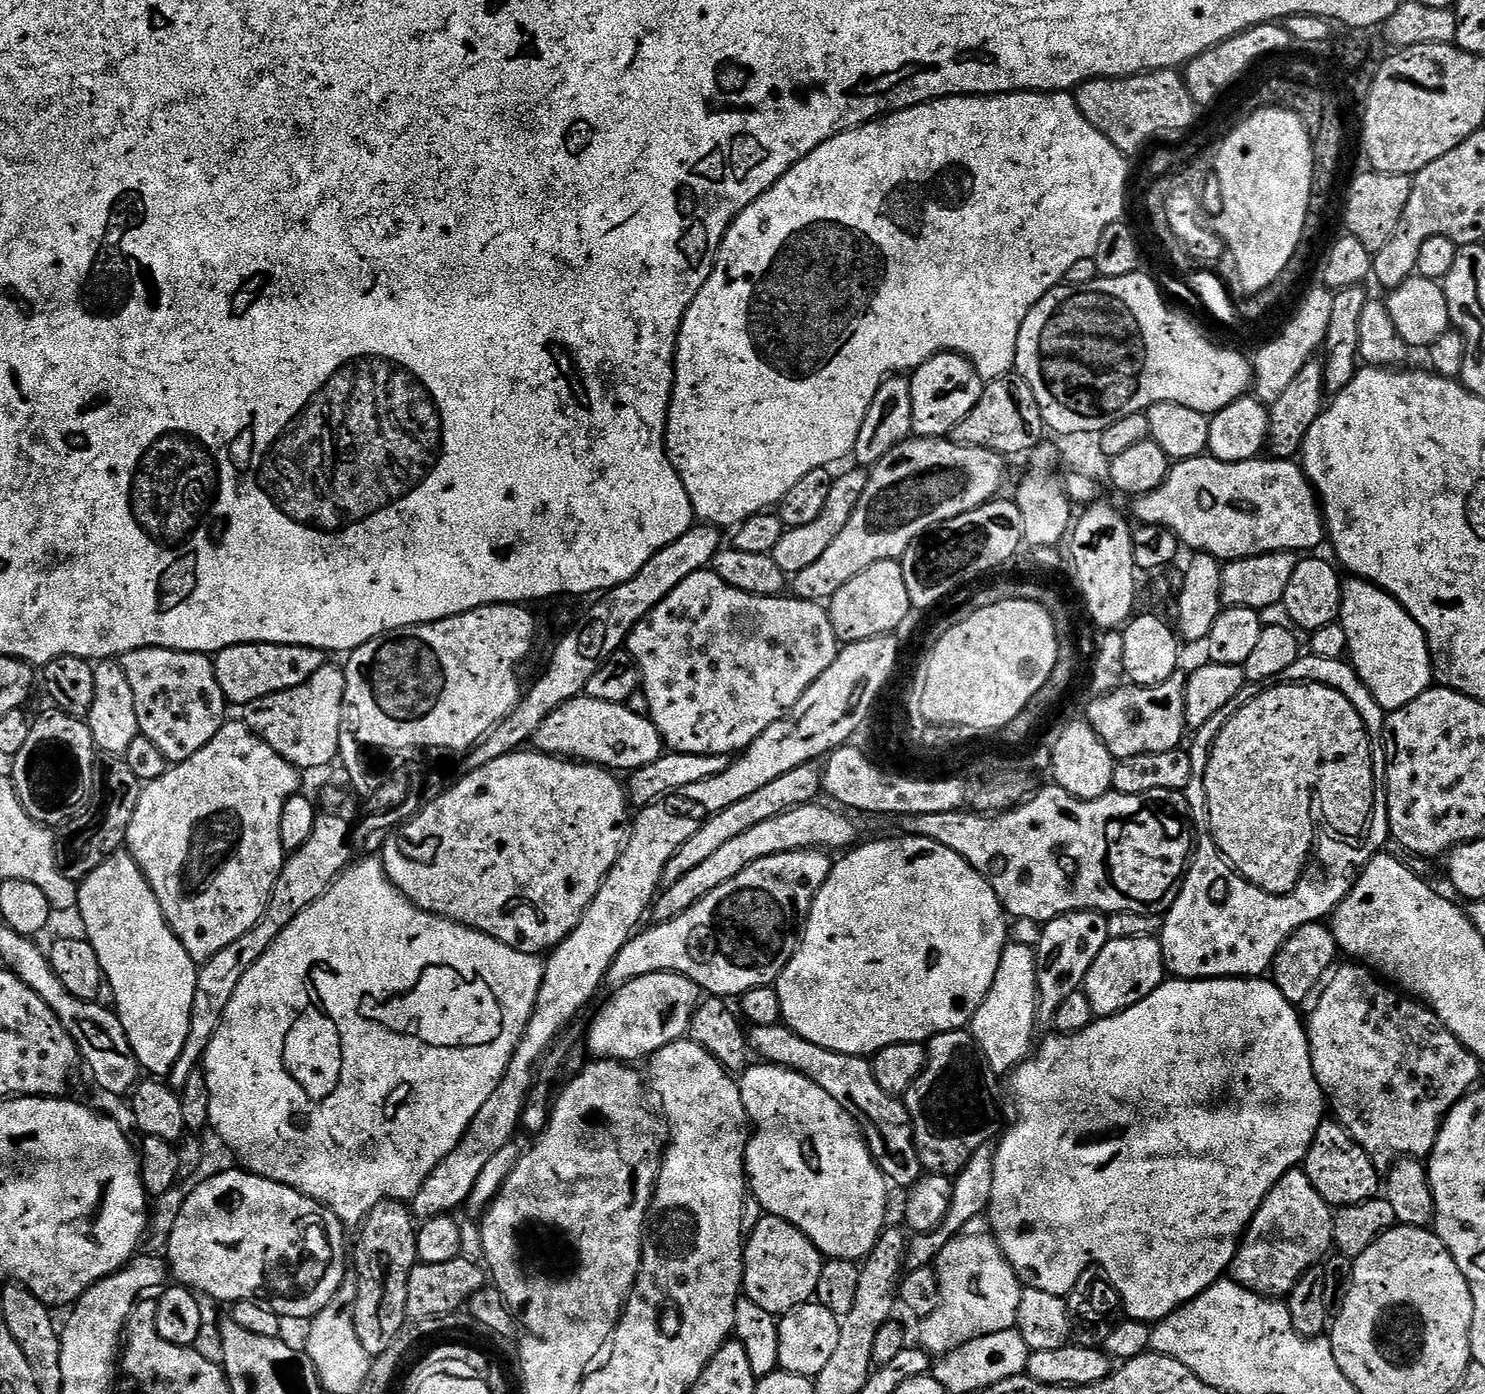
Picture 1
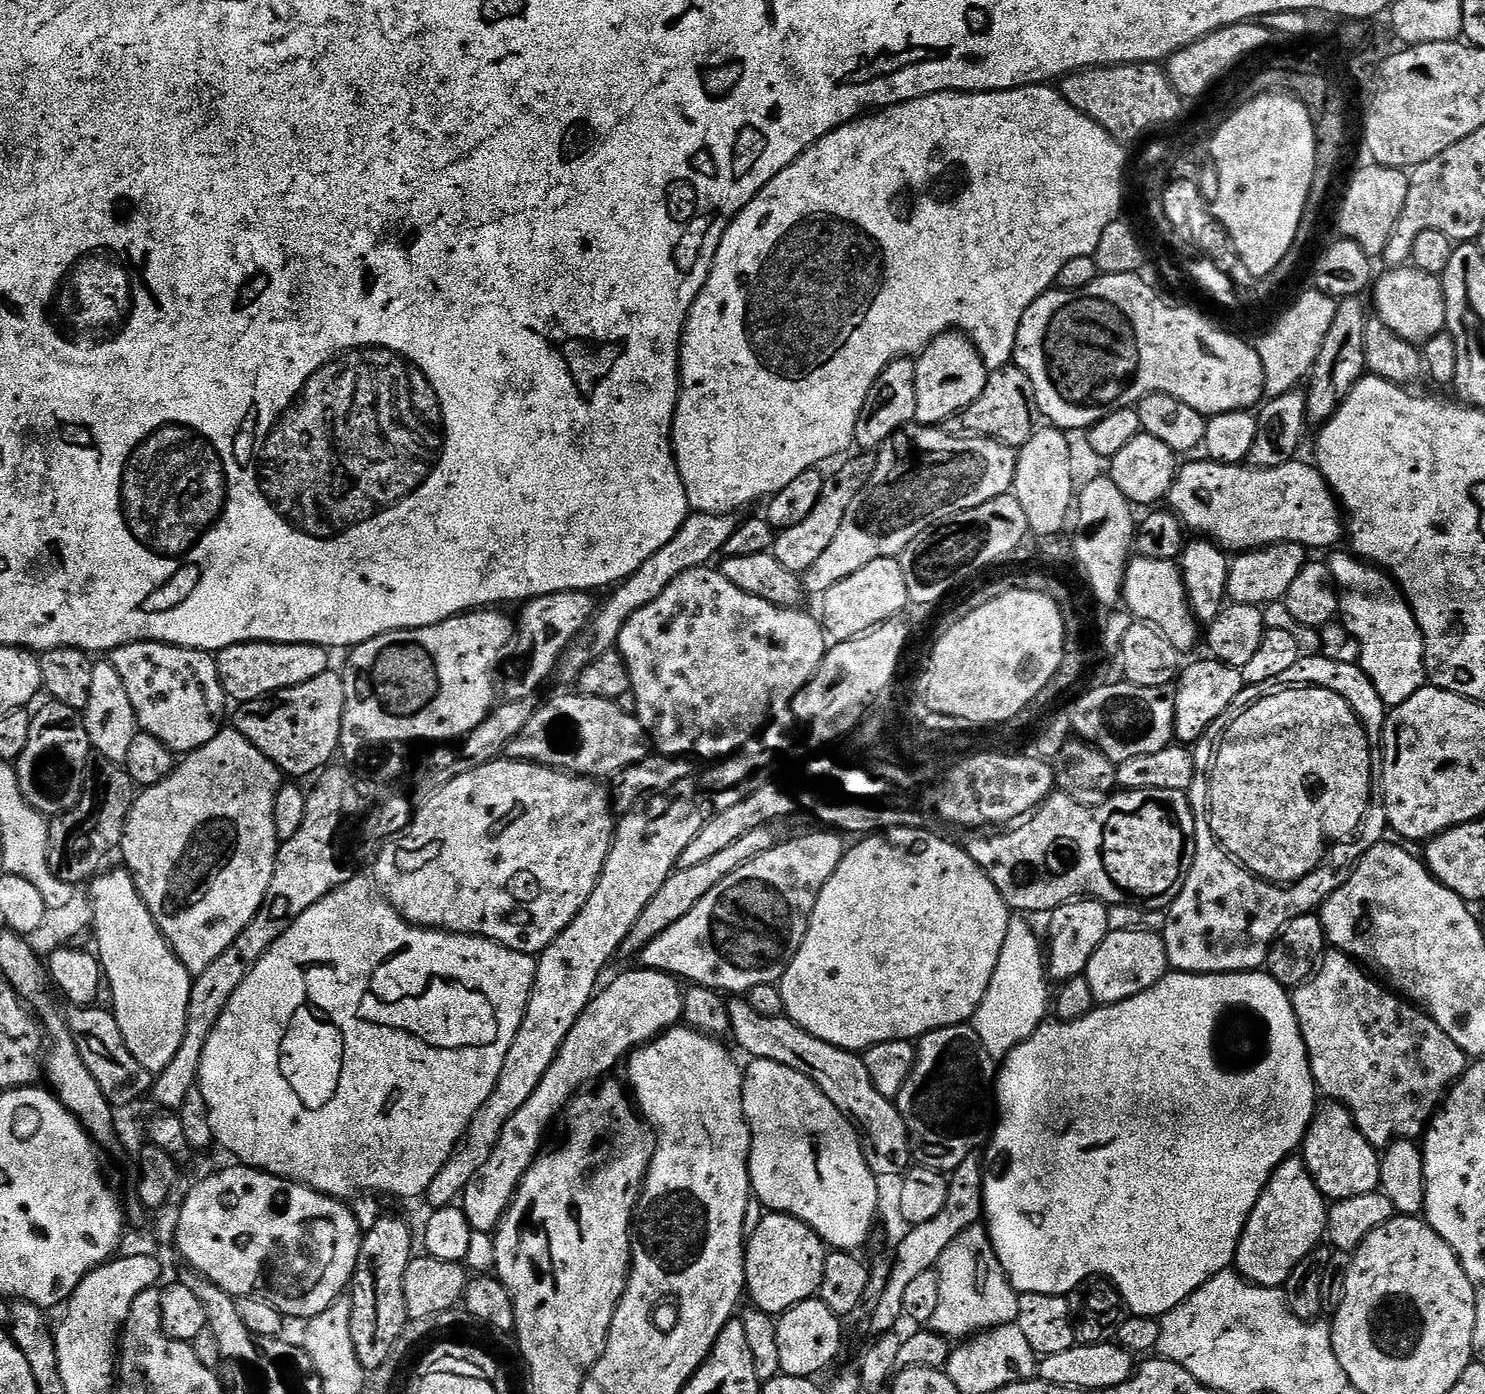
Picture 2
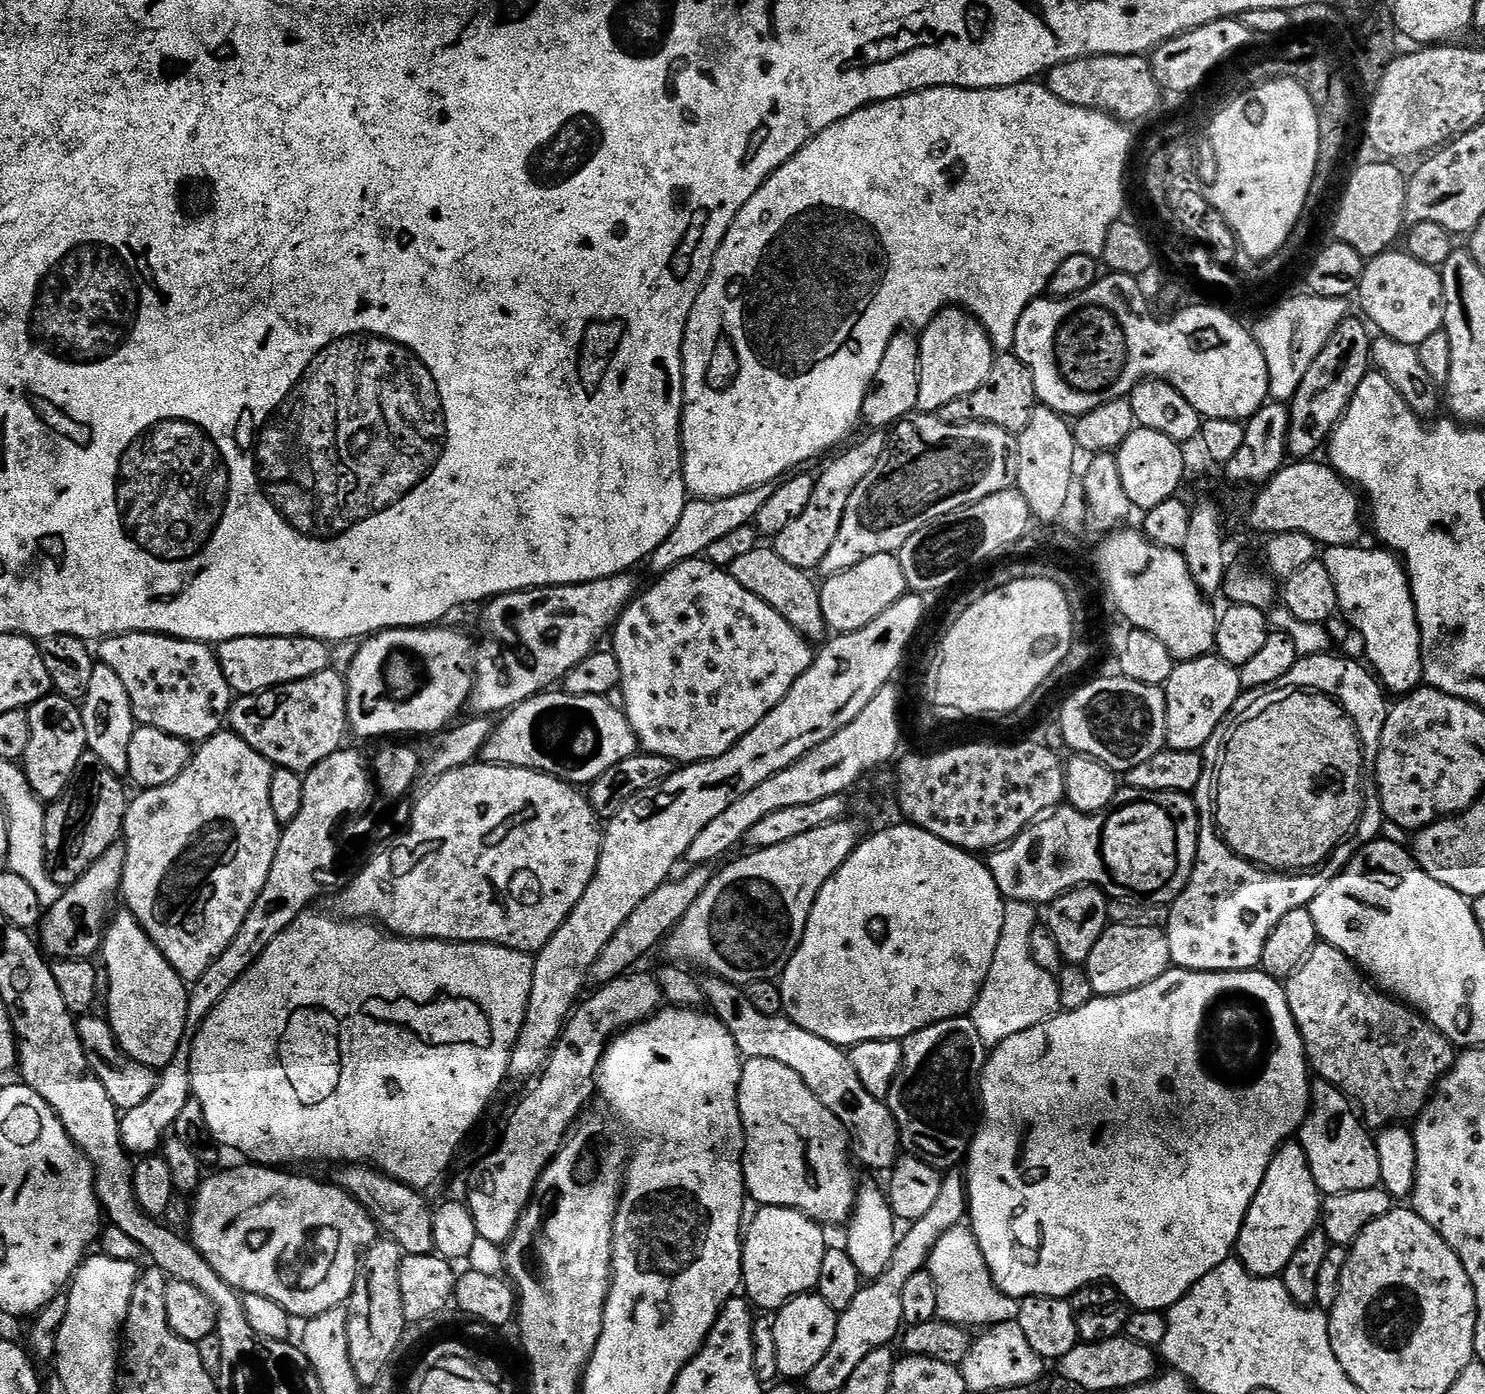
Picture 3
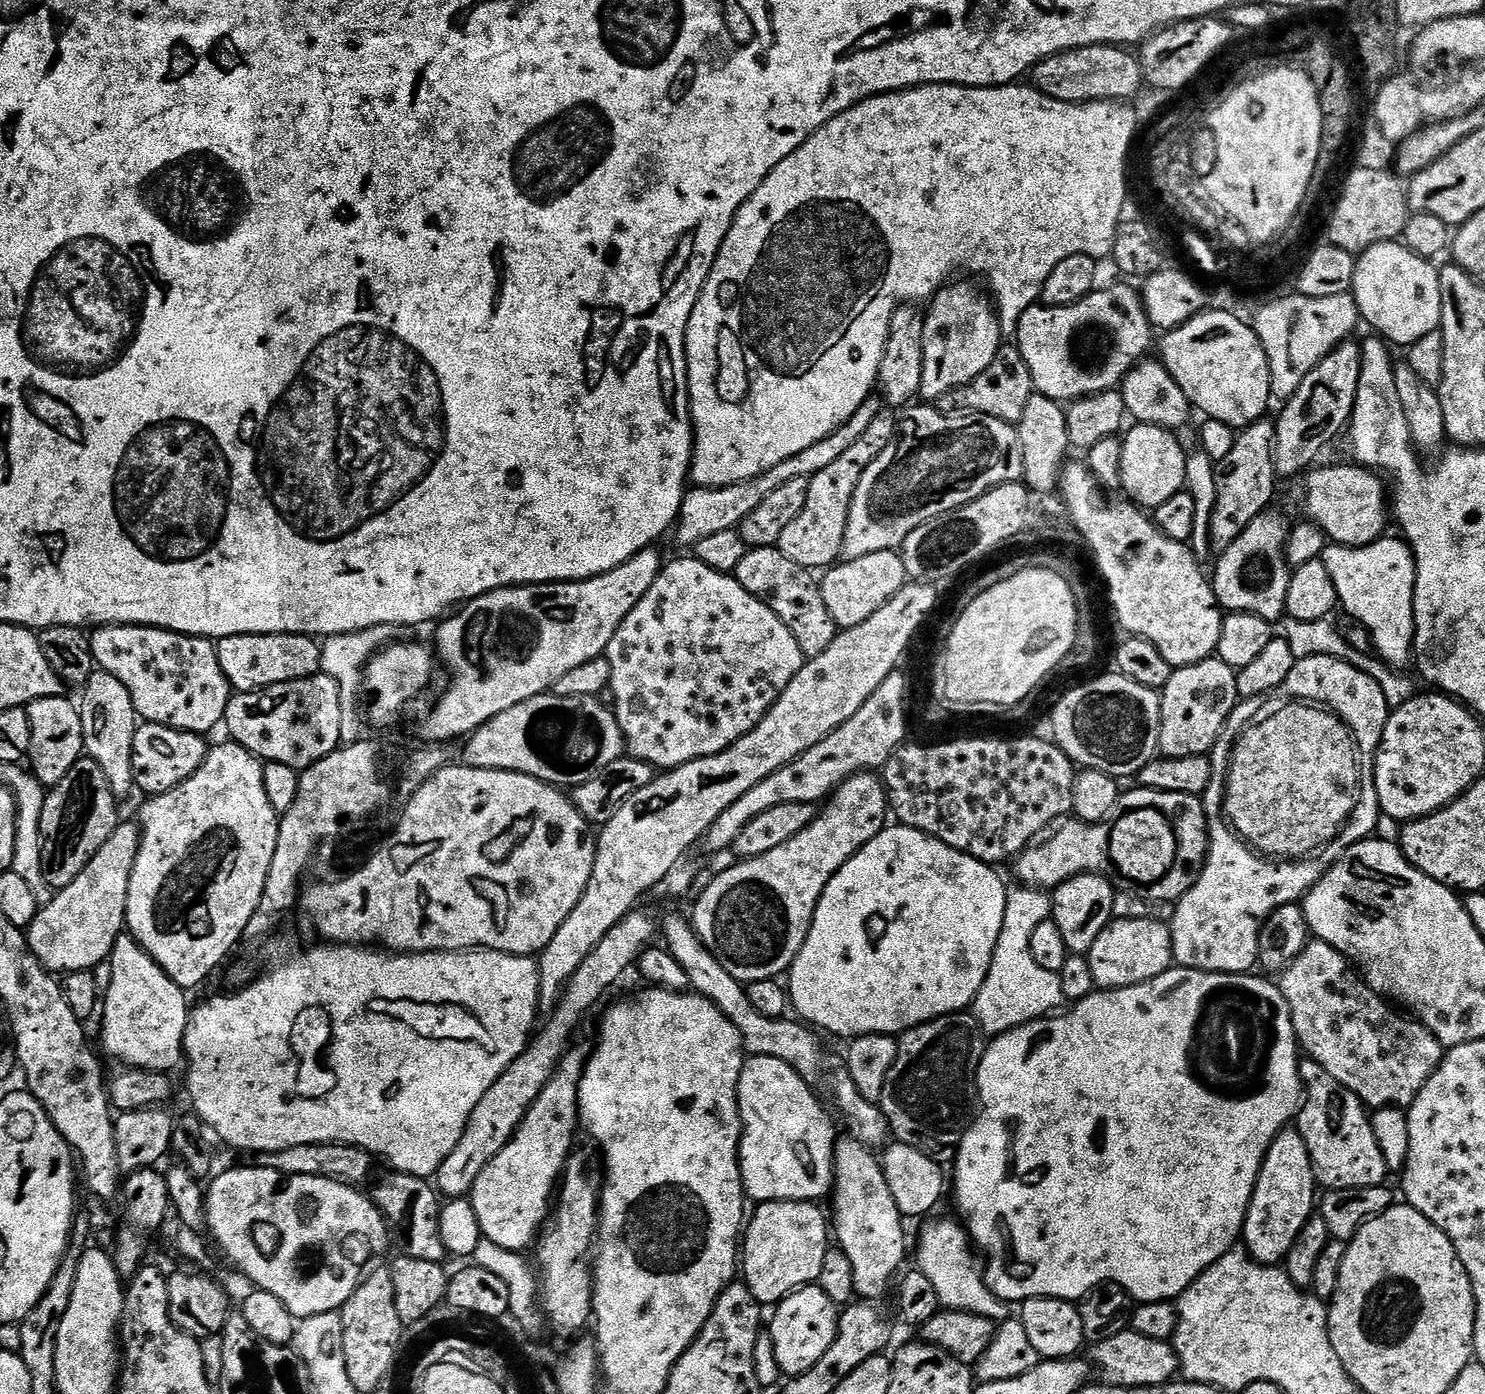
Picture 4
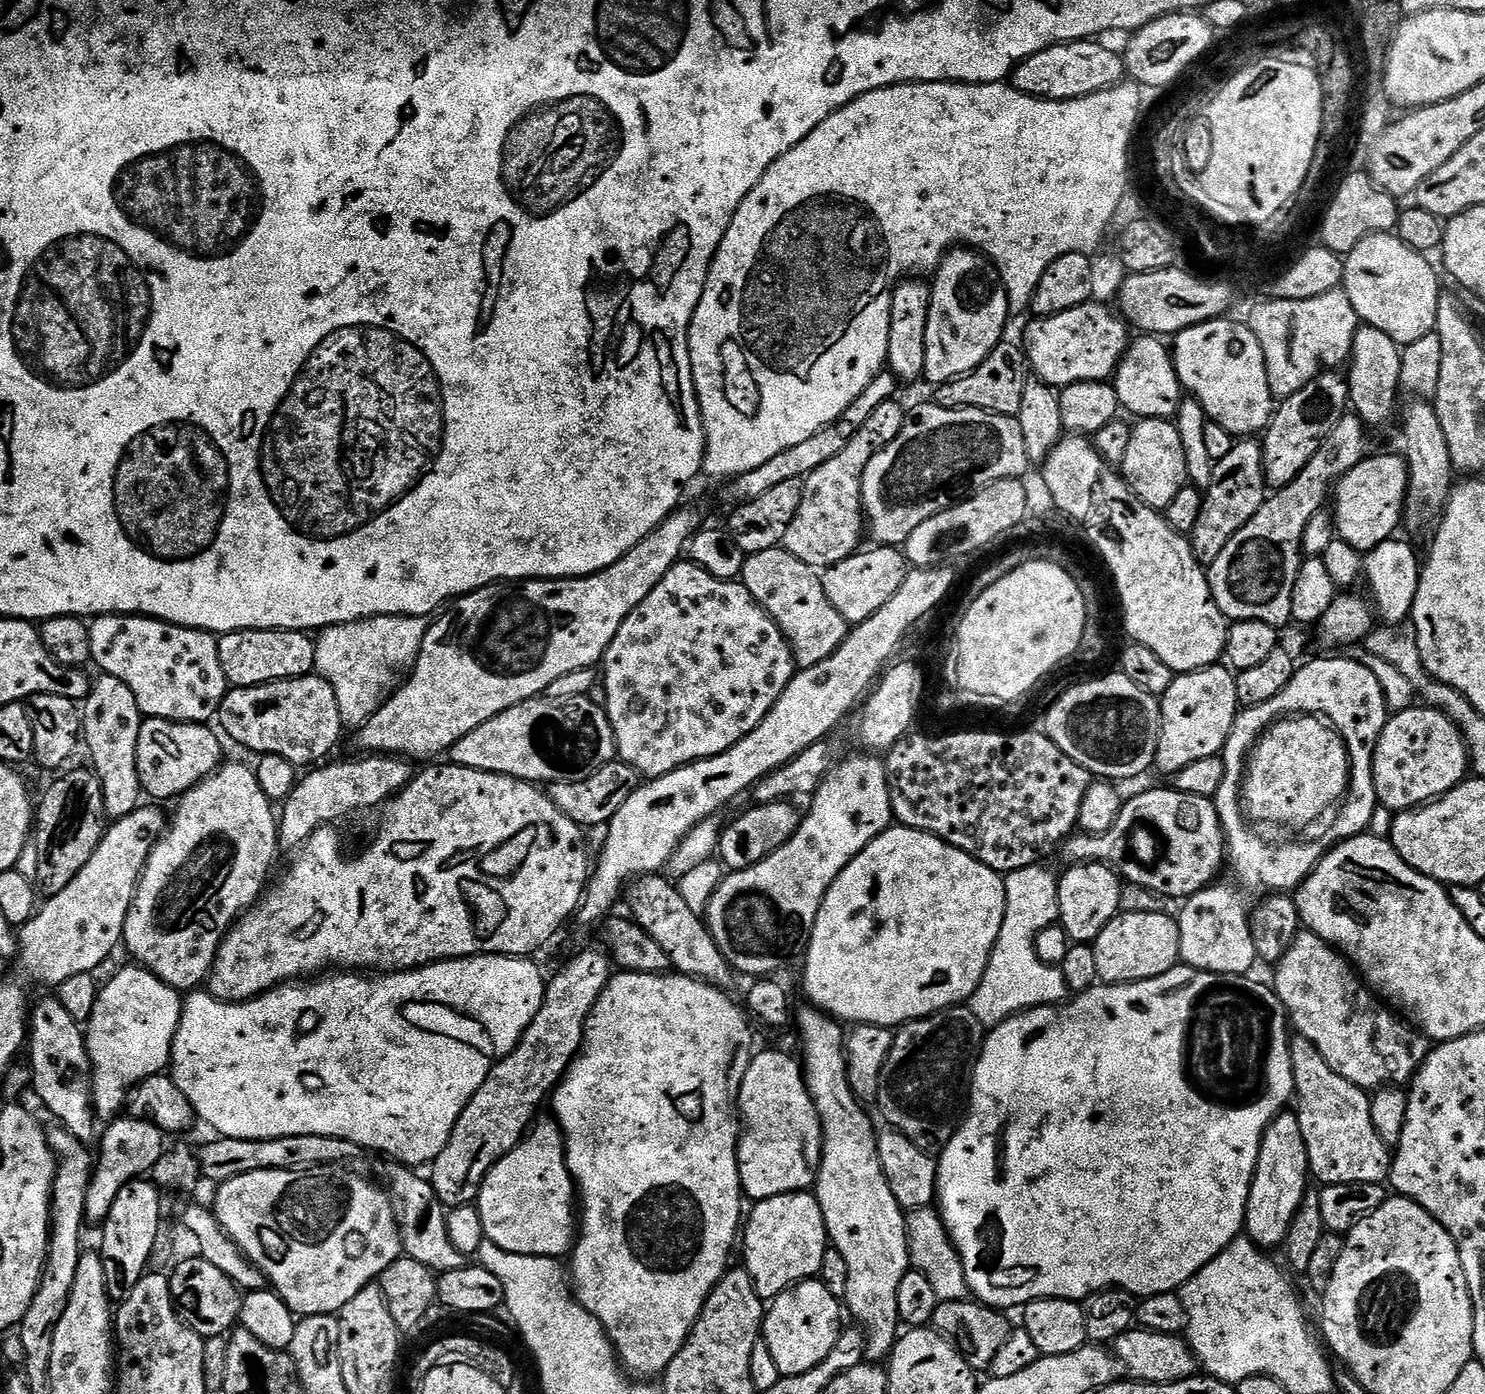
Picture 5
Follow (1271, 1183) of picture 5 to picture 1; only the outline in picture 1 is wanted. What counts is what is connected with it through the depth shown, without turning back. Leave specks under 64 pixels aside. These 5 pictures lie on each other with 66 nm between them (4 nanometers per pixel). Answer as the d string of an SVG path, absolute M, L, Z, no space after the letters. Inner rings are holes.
M1291 1168L1273 1186L1270 1194L1266 1194L1262 1206L1249 1222L1248 1231L1232 1259L1231 1279L1260 1296L1287 1297L1296 1283L1333 1251L1333 1215L1332 1205L1324 1201L1318 1190L1314 1190L1307 1174L1300 1168Z

